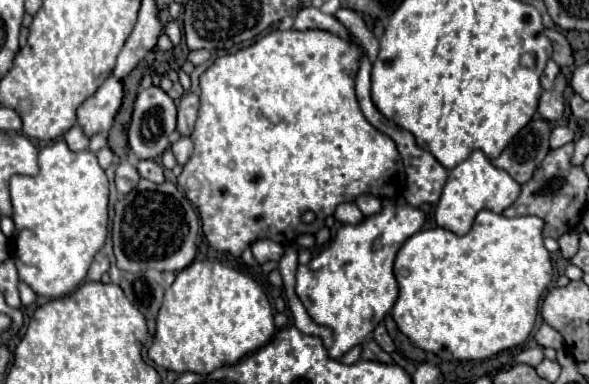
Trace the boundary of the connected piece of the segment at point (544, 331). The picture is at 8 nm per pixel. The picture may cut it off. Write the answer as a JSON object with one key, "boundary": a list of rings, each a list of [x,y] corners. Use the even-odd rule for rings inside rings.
{"boundary":[[[542,324],[538,328],[538,332],[534,334],[534,340],[540,344],[540,346],[550,346],[550,348],[562,348],[564,346],[564,338],[560,336],[560,332],[556,332],[552,326],[548,324]]]}

